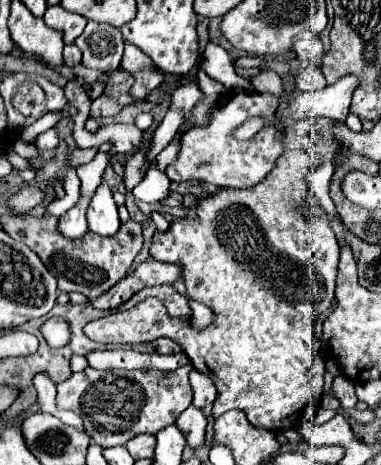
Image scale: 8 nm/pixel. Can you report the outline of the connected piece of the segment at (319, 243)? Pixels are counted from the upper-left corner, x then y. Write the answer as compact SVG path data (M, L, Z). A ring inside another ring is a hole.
M287 150L283 152L279 158L277 158L277 164L275 168L269 172L269 178L265 178L263 182L259 182L257 186L253 188L219 188L215 194L209 194L205 198L199 200L199 206L197 206L197 218L181 218L181 220L175 220L171 222L169 230L167 232L155 232L153 236L153 244L151 244L151 250L149 254L155 258L155 260L161 260L161 262L173 262L173 264L181 264L185 268L185 286L187 286L187 296L191 300L199 300L199 302L207 302L209 308L213 308L215 312L215 322L204 329L195 328L192 325L192 317L184 320L182 318L175 318L167 314L165 306L157 298L147 298L143 300L139 306L131 308L131 310L125 310L125 312L119 312L119 314L111 314L111 316L105 316L105 318L99 318L95 322L89 322L85 326L85 334L91 338L91 340L97 340L97 342L103 342L103 344L135 344L135 342L151 342L159 336L169 336L173 340L177 340L185 354L189 356L189 360L193 362L193 366L203 372L203 374L209 374L213 376L215 380L215 386L217 386L217 400L213 402L213 416L221 416L225 414L227 410L243 410L247 414L247 420L253 424L253 426L261 426L261 428L267 428L267 430L283 430L283 428L293 428L293 426L299 426L297 424L297 418L293 414L299 414L299 418L303 416L307 404L313 406L313 410L321 404L321 394L323 394L323 374L325 374L325 360L321 356L321 342L317 340L315 335L314 324L315 320L319 318L319 314L323 314L325 310L329 310L331 302L333 302L333 296L335 296L335 276L337 276L337 262L339 262L339 246L337 246L337 238L329 226L329 218L323 214L319 204L315 199L310 198L309 189L307 189L307 176L311 174L313 168L321 166L323 160L319 158L313 158L303 152L303 150ZM304 208L310 208L312 210L311 220L309 216L305 214Z

